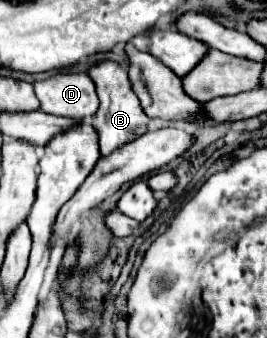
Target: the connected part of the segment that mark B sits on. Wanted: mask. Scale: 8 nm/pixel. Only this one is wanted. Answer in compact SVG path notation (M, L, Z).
M104 60L96 66L92 66L88 76L94 80L96 92L98 92L98 98L100 98L100 108L94 114L94 118L90 118L90 124L94 126L94 130L98 134L100 158L104 158L104 156L110 156L114 150L122 148L124 144L134 142L136 138L146 134L148 128L150 128L150 118L144 114L144 110L140 106L140 100L132 90L126 68L122 68L116 62Z

